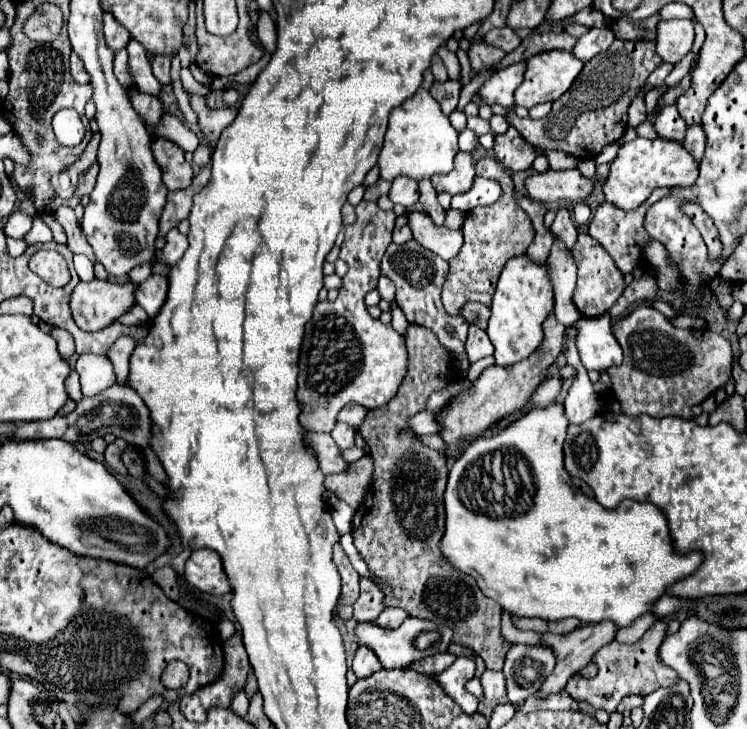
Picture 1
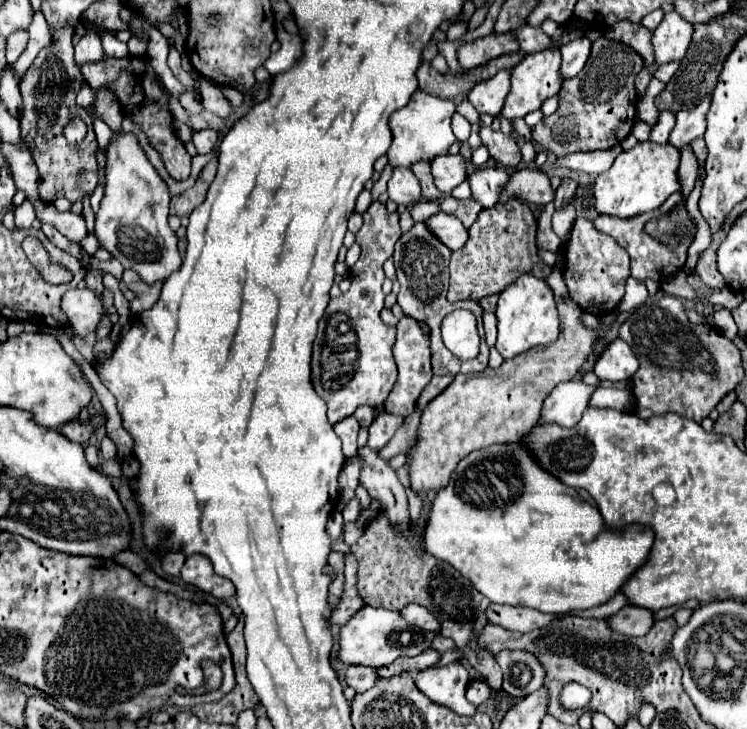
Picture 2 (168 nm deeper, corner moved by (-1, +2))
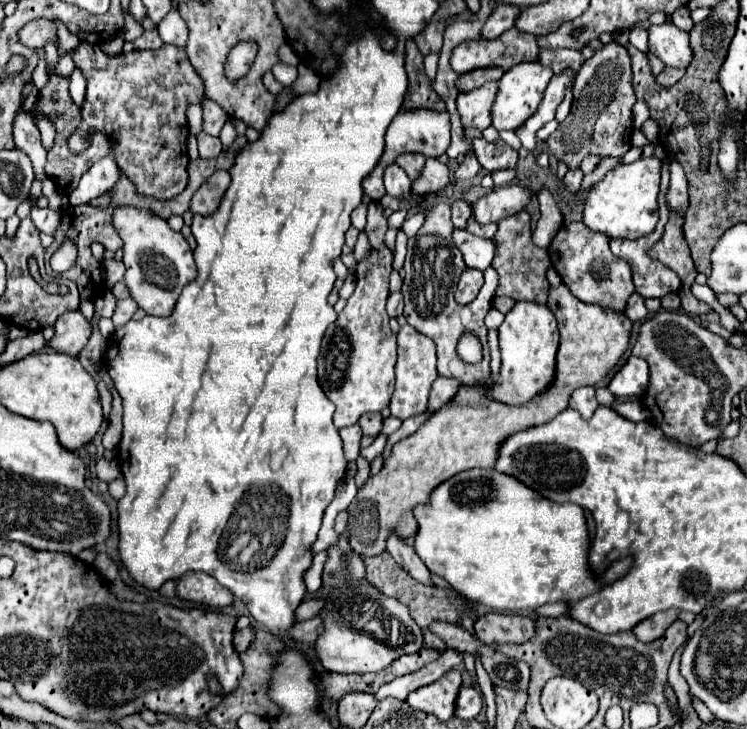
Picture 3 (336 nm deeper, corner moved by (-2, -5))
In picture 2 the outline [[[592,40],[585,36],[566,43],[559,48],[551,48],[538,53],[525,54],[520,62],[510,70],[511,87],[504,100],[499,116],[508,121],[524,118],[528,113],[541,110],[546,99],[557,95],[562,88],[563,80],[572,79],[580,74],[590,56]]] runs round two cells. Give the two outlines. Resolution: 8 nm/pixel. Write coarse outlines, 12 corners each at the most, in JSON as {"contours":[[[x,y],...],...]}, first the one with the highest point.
{"contours":[[[585,36],[559,47],[562,80],[580,74],[590,56]],[[559,48],[525,54],[510,70],[499,116],[541,110],[563,80]]]}

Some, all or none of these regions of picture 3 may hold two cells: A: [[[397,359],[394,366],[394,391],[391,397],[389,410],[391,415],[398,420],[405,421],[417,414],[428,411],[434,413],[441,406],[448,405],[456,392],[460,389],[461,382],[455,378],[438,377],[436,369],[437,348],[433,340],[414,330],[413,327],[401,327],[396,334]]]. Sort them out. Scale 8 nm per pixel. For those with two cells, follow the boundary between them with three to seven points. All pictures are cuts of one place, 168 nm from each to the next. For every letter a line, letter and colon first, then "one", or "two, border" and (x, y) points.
A: two, border (437, 376), (432, 382), (428, 394), (427, 410)

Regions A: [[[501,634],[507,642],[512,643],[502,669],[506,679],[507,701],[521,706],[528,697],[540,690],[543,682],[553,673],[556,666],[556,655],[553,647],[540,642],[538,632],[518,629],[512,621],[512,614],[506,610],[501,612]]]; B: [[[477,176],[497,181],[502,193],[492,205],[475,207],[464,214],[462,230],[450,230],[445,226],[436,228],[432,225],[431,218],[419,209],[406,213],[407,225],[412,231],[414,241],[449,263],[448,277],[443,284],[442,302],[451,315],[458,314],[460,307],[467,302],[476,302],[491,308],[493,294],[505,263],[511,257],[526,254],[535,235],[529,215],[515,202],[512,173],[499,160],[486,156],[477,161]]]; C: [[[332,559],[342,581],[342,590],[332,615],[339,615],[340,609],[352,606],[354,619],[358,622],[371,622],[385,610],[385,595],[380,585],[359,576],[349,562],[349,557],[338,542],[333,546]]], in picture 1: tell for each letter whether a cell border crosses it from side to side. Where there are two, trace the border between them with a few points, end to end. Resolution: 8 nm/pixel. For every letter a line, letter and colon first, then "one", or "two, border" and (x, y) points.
A: two, border (540, 643), (526, 643), (512, 644)
B: two, border (462, 230), (462, 244), (448, 261)
C: two, border (362, 578), (359, 581), (358, 597), (352, 605)

